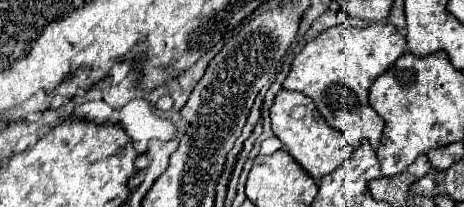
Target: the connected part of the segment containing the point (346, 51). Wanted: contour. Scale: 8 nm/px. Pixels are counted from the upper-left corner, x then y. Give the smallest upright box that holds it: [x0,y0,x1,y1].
[283,23,405,149]

